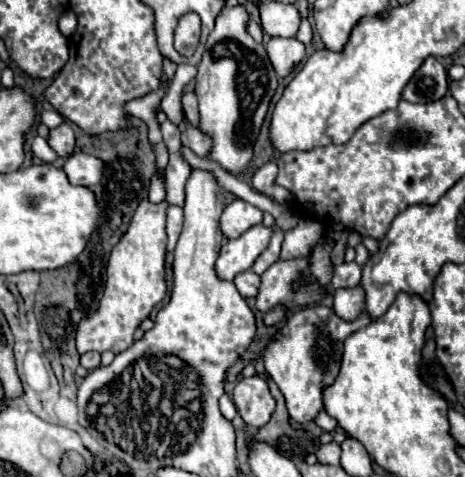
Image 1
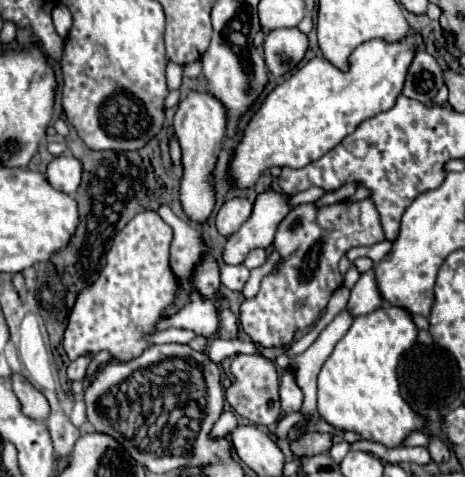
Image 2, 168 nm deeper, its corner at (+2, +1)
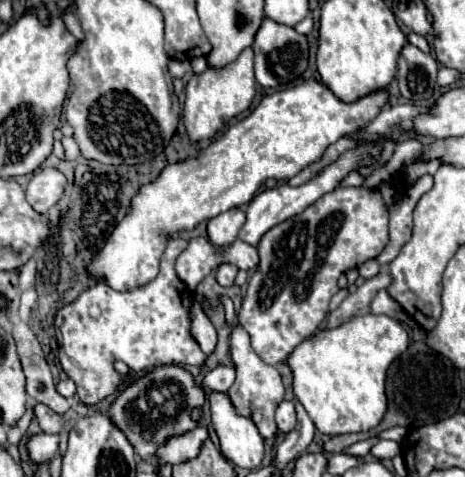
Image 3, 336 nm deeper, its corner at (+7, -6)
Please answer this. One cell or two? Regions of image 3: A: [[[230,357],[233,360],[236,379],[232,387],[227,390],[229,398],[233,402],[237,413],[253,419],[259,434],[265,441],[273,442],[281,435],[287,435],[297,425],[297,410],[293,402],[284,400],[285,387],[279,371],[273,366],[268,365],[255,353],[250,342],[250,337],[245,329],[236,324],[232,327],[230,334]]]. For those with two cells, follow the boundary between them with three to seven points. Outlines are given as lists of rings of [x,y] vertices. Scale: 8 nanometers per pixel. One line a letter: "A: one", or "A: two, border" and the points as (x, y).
A: two, border (284, 400), (276, 407), (274, 415), (279, 434)

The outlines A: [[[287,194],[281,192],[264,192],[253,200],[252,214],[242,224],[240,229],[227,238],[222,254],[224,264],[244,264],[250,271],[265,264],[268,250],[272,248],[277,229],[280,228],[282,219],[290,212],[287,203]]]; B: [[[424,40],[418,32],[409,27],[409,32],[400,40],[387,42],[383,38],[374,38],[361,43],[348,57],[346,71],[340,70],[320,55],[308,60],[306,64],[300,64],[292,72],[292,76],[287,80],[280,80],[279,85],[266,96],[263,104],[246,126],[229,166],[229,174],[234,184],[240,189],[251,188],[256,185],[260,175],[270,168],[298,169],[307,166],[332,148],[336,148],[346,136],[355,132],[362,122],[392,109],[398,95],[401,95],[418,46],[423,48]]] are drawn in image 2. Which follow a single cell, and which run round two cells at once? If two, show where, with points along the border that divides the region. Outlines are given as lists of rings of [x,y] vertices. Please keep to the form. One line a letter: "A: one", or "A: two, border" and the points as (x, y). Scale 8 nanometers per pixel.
A: two, border (267, 250), (255, 247), (243, 259), (243, 263)
B: one

